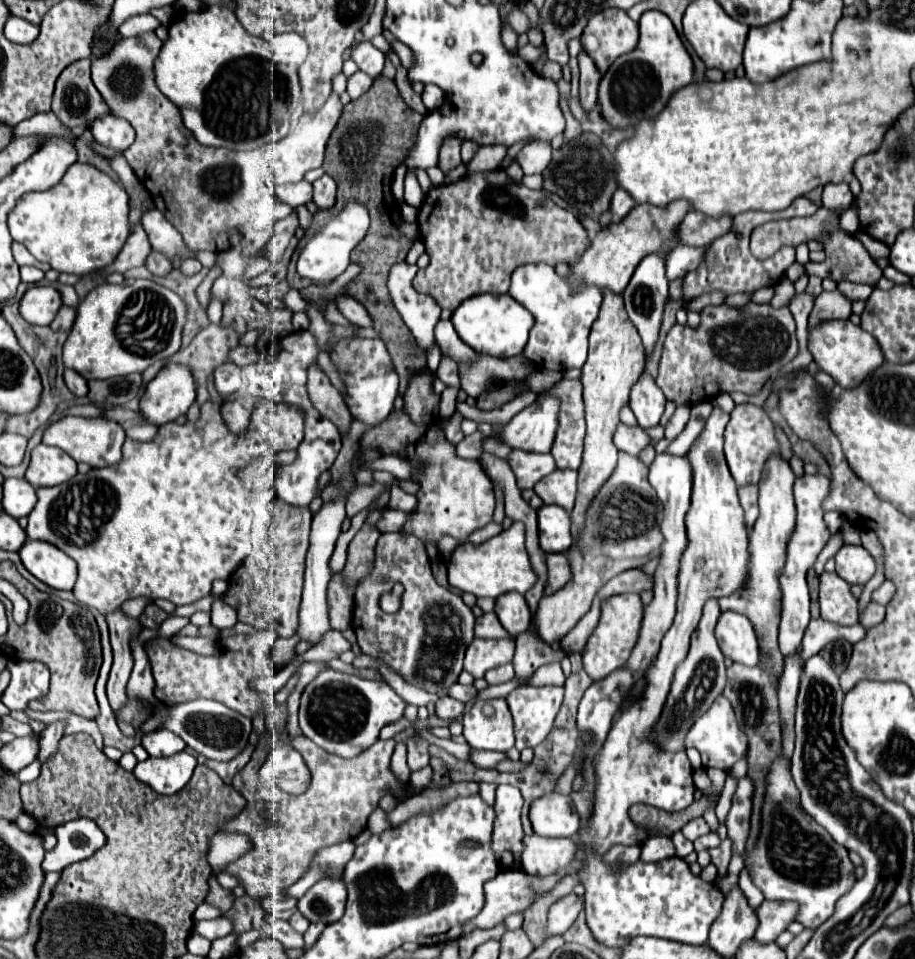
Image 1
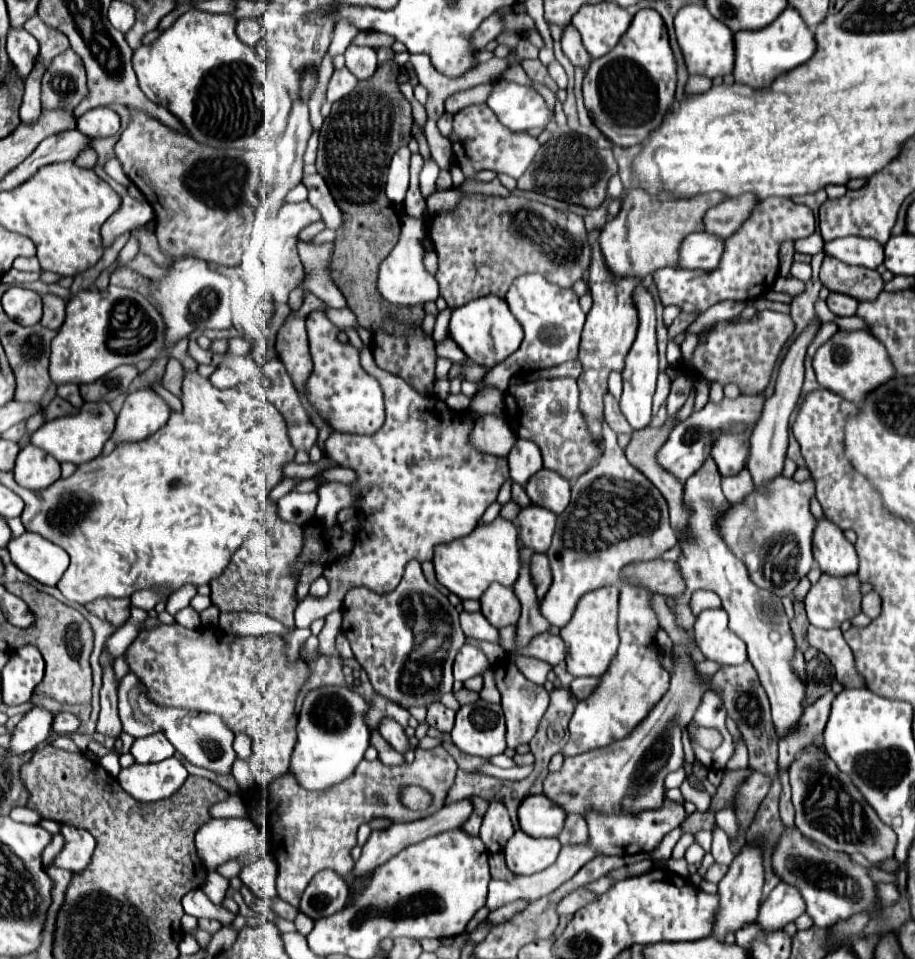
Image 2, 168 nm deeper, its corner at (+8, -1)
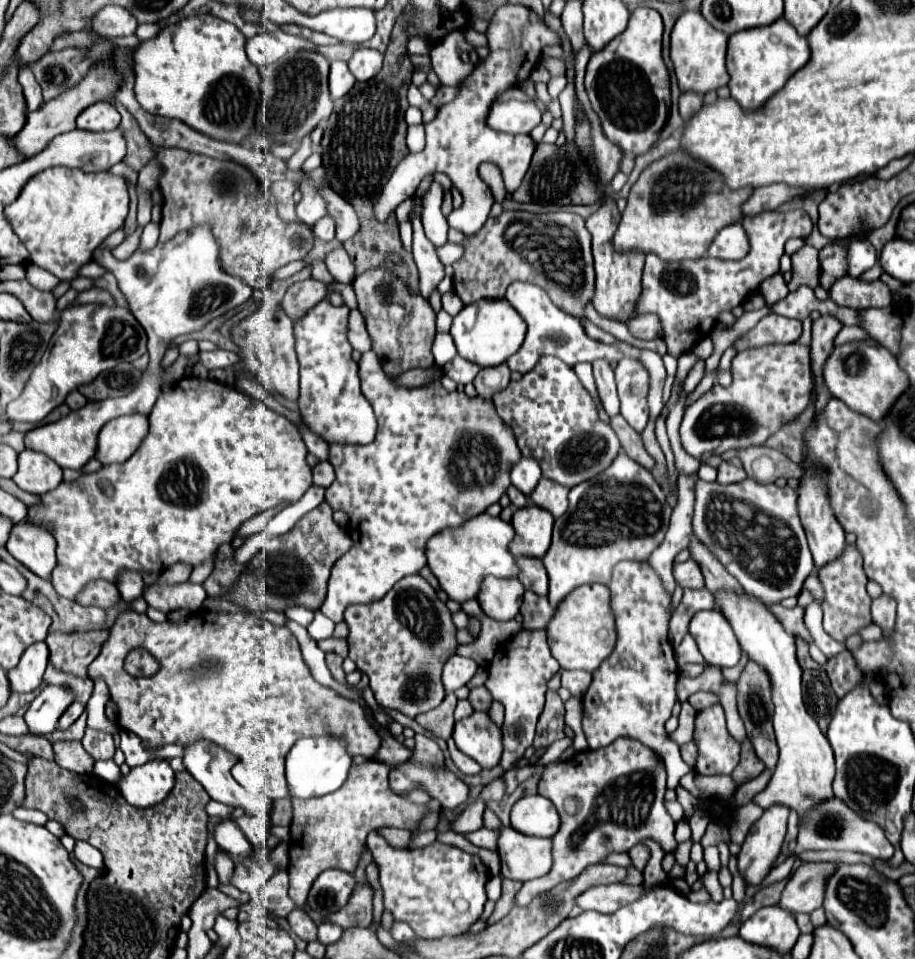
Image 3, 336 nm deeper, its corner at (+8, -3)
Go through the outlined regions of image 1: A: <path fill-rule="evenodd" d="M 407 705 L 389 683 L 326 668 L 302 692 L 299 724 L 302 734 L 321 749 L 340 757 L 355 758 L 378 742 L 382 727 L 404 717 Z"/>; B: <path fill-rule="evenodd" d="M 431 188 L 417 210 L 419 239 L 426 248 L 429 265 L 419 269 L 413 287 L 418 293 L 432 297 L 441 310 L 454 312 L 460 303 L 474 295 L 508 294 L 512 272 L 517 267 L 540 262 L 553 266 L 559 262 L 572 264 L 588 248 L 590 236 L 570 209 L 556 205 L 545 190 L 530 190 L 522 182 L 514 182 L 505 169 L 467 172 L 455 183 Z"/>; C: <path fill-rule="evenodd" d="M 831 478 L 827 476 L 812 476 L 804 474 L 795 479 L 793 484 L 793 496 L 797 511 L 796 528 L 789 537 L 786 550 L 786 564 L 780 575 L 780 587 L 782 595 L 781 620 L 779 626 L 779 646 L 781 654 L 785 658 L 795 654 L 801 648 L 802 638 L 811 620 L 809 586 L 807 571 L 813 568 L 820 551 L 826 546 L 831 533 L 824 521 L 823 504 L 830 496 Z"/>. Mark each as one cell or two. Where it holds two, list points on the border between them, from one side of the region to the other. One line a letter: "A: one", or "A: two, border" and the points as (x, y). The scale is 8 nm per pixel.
A: one
B: one
C: one

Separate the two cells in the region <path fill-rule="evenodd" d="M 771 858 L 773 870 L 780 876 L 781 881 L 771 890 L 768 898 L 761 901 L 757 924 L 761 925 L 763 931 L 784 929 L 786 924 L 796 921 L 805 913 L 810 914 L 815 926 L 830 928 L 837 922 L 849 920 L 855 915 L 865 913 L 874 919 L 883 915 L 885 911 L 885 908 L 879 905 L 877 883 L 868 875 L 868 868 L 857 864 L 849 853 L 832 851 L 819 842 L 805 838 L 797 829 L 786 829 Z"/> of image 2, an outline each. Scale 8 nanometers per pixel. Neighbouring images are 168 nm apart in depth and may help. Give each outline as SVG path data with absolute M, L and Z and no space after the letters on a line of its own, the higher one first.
M786 829L771 858L773 870L781 882L800 892L805 901L805 913L810 914L815 926L830 928L863 913L874 919L885 911L879 905L877 883L868 875L868 868L857 864L849 853L832 851L805 838L797 829Z
M780 881L768 898L761 901L757 924L763 931L779 931L802 914L805 914L805 901L801 899L800 892Z

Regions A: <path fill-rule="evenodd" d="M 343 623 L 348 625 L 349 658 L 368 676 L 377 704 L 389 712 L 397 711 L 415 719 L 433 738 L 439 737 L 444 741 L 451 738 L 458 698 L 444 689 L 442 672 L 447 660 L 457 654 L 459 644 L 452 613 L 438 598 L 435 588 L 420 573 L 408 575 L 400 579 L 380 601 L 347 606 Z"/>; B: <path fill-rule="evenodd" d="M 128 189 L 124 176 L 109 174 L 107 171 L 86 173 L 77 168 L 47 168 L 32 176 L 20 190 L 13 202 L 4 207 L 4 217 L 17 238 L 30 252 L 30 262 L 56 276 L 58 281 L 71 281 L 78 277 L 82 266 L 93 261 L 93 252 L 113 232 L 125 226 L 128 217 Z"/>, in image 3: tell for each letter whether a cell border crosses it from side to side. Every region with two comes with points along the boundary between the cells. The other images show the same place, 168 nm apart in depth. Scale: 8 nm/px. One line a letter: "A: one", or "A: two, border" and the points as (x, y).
A: two, border (447, 693), (439, 704), (432, 709), (419, 713), (415, 718)
B: one

